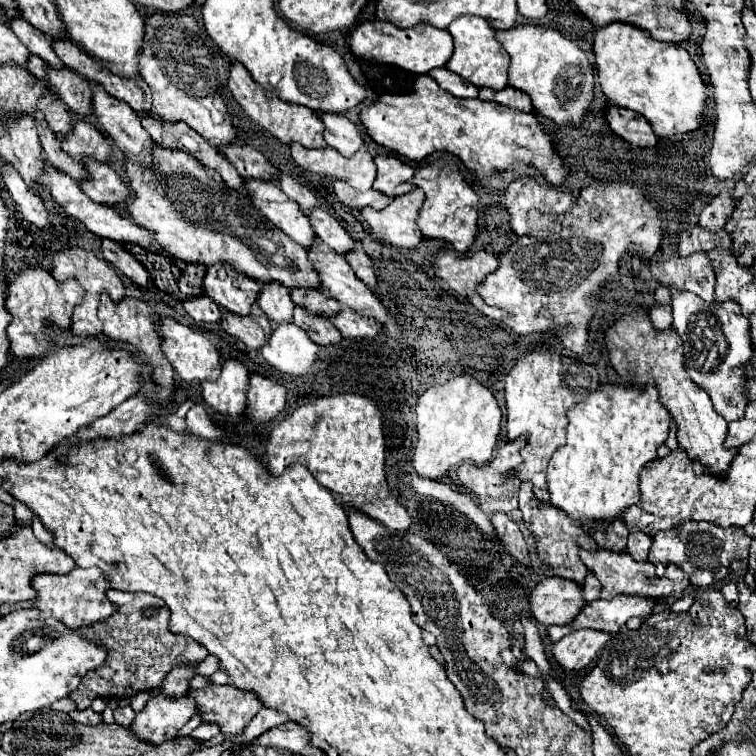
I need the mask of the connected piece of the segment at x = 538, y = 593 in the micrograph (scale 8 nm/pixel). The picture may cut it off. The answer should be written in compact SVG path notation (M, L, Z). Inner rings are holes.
M547 577L531 593L531 613L545 625L571 623L585 605L583 587L563 577Z

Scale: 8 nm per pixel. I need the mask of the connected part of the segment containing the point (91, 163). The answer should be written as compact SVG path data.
M87 157L85 169L89 171L89 177L81 179L79 187L91 201L103 203L103 205L115 205L127 199L129 189L107 163L99 163L97 159Z

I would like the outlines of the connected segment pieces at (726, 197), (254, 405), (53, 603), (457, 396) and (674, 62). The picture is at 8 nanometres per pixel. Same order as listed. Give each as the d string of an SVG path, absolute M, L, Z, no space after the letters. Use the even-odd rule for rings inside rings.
M723 189L719 195L715 195L707 207L703 209L703 213L699 215L699 225L703 229L719 229L725 225L725 221L731 217L733 213L733 199L729 189Z
M251 373L249 377L249 391L247 391L247 417L253 419L253 423L265 423L269 419L275 419L287 401L287 389L261 373Z
M75 567L71 573L65 575L37 575L37 579L33 579L33 587L37 591L35 607L41 611L41 617L55 617L73 629L89 627L91 623L103 621L117 611L117 607L107 599L109 579L97 567Z
M453 375L449 381L425 389L417 401L415 415L417 445L413 451L413 467L429 479L439 479L461 463L487 463L499 441L499 403L487 387L469 375Z
M613 21L595 31L593 53L599 85L609 101L615 103L605 109L605 119L611 131L631 145L653 147L657 137L673 137L693 131L705 119L705 83L697 65L681 45L655 41L649 33L631 23Z

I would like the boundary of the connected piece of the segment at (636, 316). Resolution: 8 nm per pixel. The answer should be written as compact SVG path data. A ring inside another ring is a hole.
M635 307L605 331L605 347L609 351L613 369L621 377L629 379L631 383L635 381L657 385L659 399L669 409L677 425L677 441L691 455L691 459L699 459L701 463L705 463L709 473L725 475L737 449L727 449L723 445L727 437L727 421L715 413L705 387L697 385L689 377L679 333L673 327L655 329L649 317L649 309Z

